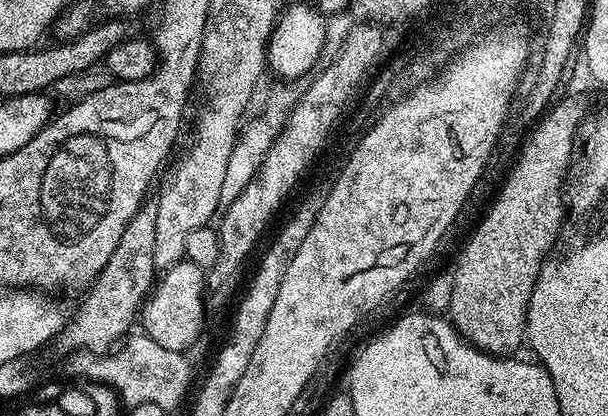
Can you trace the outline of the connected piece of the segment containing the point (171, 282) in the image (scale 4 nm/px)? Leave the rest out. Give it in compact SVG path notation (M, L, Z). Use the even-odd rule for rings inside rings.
M192 258L180 260L175 266L164 269L145 298L139 313L144 335L151 337L167 350L188 353L189 347L201 336L205 324L205 296L207 297L207 272Z

